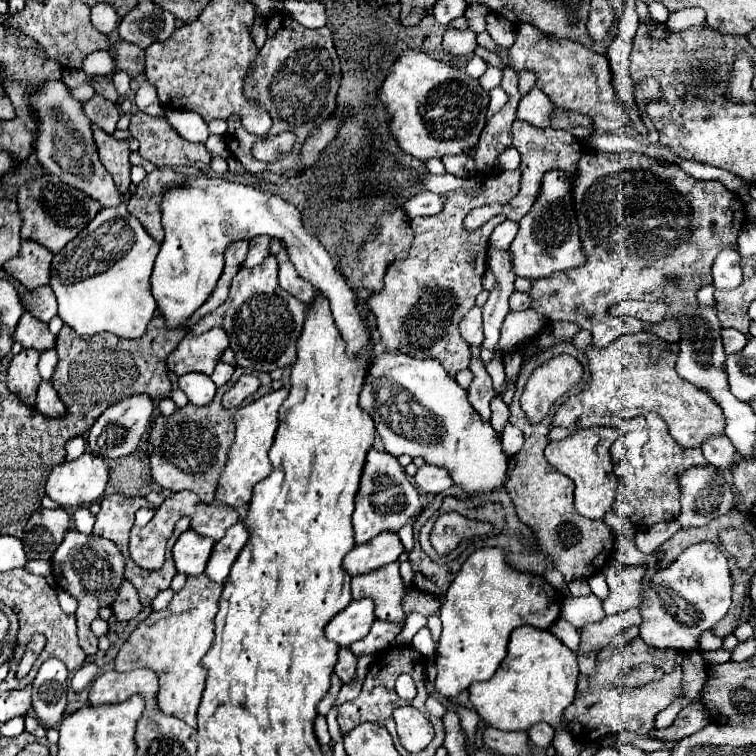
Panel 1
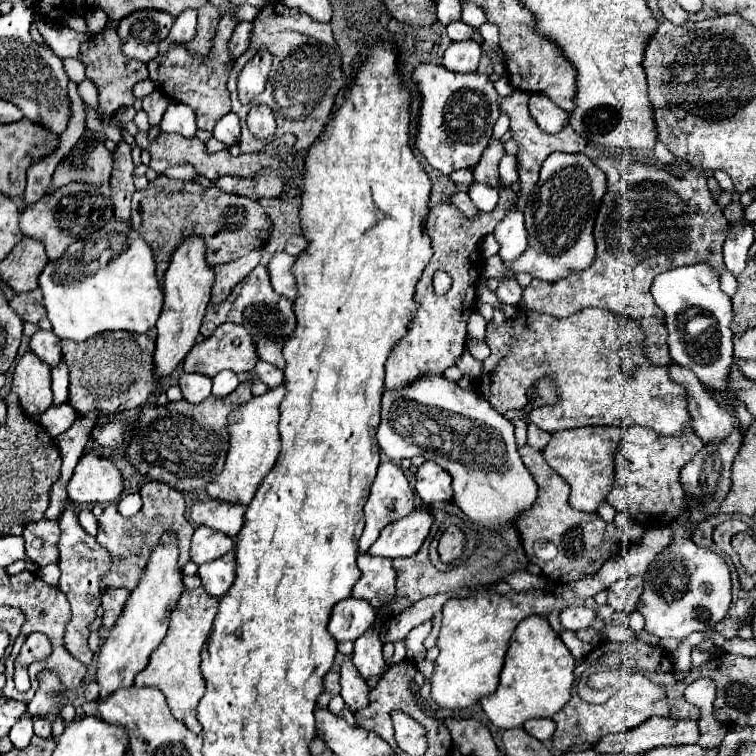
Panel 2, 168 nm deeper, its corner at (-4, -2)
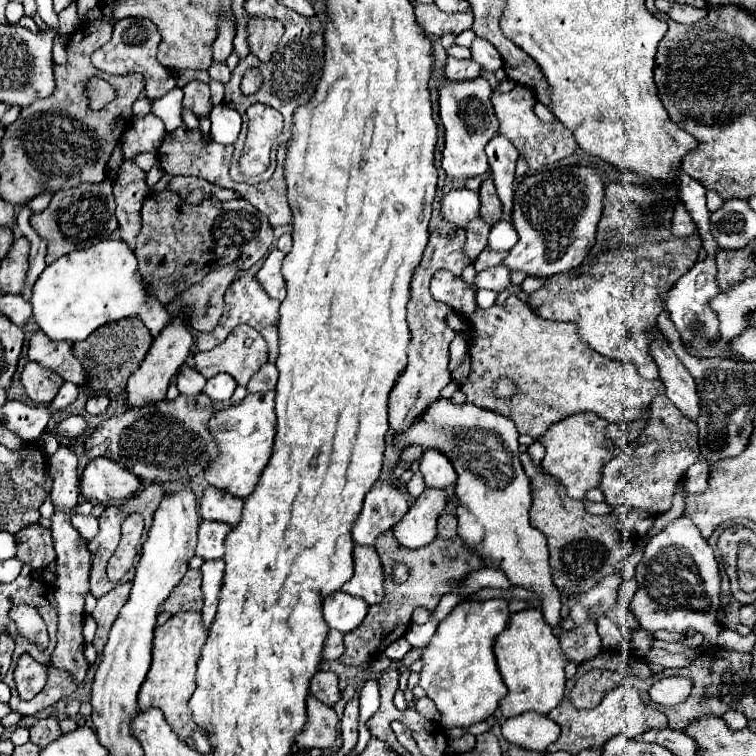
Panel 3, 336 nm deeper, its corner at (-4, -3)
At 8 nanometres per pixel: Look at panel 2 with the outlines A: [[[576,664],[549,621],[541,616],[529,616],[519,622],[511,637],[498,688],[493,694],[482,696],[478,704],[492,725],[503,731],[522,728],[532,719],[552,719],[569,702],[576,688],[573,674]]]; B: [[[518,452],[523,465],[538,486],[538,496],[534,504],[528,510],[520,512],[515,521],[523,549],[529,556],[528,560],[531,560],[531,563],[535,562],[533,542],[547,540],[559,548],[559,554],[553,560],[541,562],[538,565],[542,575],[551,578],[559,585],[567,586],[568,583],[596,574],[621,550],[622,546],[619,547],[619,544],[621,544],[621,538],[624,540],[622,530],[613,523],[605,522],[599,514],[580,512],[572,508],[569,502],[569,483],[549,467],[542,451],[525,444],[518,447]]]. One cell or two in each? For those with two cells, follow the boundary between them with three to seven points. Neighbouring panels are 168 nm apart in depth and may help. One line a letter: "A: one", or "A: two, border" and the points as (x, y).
A: one
B: one

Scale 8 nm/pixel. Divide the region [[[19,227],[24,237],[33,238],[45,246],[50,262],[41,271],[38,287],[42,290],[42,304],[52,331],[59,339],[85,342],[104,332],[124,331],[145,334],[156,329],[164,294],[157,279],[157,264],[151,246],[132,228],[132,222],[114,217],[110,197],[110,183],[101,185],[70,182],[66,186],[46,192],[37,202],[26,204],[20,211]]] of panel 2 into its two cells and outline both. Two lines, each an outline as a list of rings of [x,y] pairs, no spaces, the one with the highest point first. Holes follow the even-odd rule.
[[[70,182],[46,192],[37,202],[26,204],[20,211],[19,227],[24,237],[33,238],[45,246],[50,261],[57,261],[69,246],[96,233],[111,217],[114,217],[114,206],[110,197],[110,183],[94,185]]]
[[[111,217],[96,233],[73,243],[57,261],[50,261],[41,271],[38,287],[42,290],[42,304],[52,331],[59,339],[85,342],[104,332],[124,331],[145,334],[156,329],[161,313],[164,294],[156,276],[157,264],[151,246],[132,228],[132,222]]]

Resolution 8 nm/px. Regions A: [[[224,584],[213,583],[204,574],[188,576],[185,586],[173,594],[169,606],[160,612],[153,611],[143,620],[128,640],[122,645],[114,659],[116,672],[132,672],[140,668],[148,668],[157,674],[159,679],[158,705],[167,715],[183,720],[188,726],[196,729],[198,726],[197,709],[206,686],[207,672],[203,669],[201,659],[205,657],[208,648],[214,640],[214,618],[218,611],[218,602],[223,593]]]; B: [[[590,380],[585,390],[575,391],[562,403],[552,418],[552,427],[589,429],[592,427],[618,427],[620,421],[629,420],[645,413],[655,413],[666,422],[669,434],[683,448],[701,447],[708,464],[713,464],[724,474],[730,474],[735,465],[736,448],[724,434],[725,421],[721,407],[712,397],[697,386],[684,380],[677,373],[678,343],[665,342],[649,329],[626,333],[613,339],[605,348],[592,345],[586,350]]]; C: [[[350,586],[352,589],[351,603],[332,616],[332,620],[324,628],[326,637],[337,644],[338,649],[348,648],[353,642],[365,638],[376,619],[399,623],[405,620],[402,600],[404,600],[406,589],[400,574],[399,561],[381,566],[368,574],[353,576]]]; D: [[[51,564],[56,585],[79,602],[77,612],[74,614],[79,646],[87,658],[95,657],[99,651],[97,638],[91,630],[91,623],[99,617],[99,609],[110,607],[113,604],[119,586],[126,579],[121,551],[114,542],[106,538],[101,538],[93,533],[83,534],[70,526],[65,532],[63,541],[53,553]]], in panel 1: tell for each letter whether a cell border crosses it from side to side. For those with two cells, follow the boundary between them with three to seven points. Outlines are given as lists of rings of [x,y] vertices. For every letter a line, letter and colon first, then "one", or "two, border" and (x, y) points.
A: one
B: two, border (723, 433), (708, 435), (700, 443), (700, 446)
C: two, border (352, 601), (369, 598), (372, 602), (373, 613), (376, 618)
D: one

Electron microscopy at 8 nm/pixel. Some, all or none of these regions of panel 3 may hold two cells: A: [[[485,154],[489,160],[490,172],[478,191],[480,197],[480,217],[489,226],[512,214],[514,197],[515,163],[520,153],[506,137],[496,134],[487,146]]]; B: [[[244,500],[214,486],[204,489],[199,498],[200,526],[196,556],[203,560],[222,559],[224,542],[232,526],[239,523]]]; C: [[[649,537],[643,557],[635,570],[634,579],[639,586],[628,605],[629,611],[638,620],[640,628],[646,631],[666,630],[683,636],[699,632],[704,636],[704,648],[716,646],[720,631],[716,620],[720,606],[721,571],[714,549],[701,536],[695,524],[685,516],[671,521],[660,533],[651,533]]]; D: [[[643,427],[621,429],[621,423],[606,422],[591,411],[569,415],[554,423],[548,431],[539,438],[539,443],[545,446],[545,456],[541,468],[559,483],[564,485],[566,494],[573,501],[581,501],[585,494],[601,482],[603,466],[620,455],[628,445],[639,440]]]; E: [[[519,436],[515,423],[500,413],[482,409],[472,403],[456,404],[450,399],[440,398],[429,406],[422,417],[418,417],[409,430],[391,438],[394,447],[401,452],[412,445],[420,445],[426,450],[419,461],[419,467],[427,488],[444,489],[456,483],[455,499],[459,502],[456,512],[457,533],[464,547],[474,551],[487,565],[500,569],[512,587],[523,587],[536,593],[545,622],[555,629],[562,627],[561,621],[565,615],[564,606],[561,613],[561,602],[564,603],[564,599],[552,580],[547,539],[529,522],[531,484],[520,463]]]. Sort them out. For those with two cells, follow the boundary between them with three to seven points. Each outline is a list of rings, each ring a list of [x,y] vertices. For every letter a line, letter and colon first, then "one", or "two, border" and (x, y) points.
A: two, border (488, 176), (495, 187), (497, 198), (501, 204), (501, 215), (503, 218)
B: two, border (201, 519), (226, 522), (231, 526)
C: one
D: one
E: two, border (426, 450), (436, 447), (450, 461), (456, 474), (456, 482)

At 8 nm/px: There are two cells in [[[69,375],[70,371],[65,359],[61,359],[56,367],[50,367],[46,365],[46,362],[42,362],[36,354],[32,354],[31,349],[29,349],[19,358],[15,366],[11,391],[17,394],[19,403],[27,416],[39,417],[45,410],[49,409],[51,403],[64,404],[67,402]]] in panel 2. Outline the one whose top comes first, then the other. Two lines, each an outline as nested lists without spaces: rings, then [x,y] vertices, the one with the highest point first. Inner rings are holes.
[[[31,349],[19,358],[11,391],[17,394],[27,416],[39,417],[53,403],[51,370]]]
[[[61,359],[56,367],[52,367],[52,397],[53,404],[64,404],[68,400],[69,367],[65,359]]]

